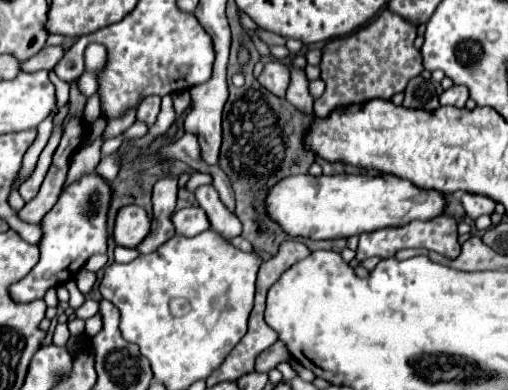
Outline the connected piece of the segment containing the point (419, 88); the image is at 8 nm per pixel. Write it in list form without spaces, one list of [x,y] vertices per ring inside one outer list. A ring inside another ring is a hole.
[[[415,76],[413,80],[409,80],[409,84],[405,88],[403,106],[415,108],[415,110],[427,110],[427,112],[437,110],[439,108],[439,96],[437,96],[435,86],[429,80]]]

